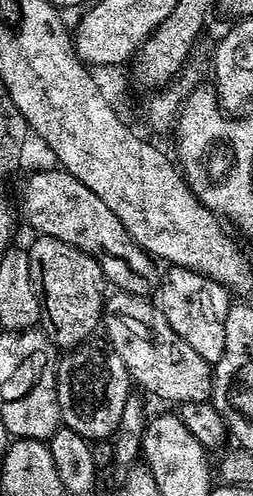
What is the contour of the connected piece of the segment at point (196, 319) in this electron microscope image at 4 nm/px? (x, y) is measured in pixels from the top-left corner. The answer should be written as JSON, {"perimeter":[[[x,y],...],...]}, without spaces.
{"perimeter":[[[170,266],[161,273],[161,292],[160,307],[164,318],[168,318],[168,326],[172,326],[172,330],[176,330],[176,334],[180,334],[180,338],[184,338],[184,342],[188,342],[188,346],[200,354],[200,358],[212,366],[217,364],[224,354],[224,322],[232,303],[226,285],[199,272]]]}

